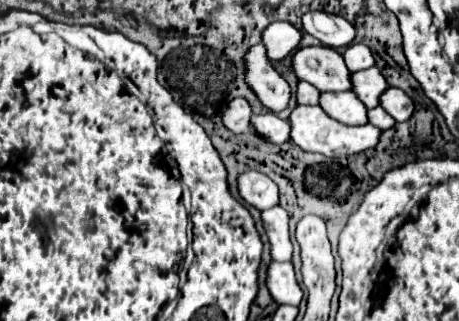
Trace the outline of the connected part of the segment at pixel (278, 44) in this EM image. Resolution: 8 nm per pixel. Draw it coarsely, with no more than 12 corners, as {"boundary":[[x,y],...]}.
{"boundary":[[272,22],[262,32],[270,60],[282,60],[300,44],[288,22]]}

